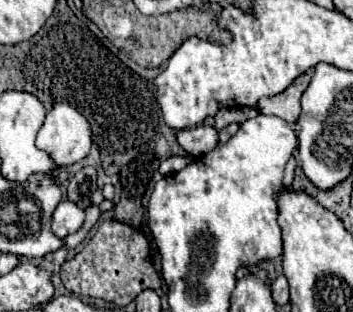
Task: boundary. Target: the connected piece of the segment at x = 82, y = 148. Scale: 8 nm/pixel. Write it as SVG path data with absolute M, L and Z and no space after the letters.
M55 104L37 134L35 146L47 152L57 166L71 166L89 154L91 126L69 104Z

